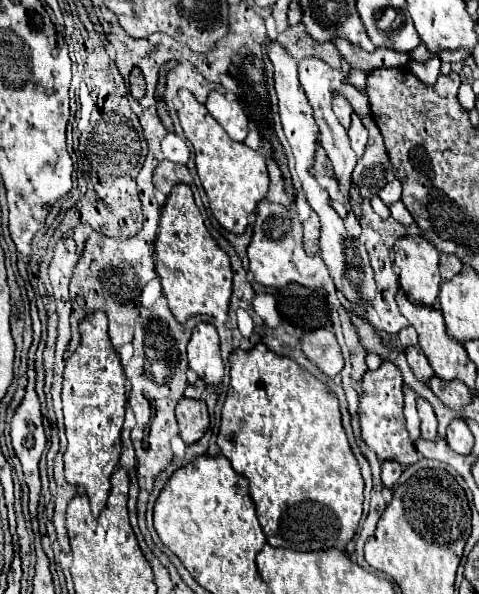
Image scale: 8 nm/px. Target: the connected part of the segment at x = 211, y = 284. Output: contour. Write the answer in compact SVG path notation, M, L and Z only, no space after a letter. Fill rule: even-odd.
M180 183L170 191L160 211L160 227L154 245L156 245L154 249L156 273L162 281L164 297L168 299L172 315L180 323L200 313L216 319L226 319L232 295L230 259L208 233L200 209L194 203L190 185Z

